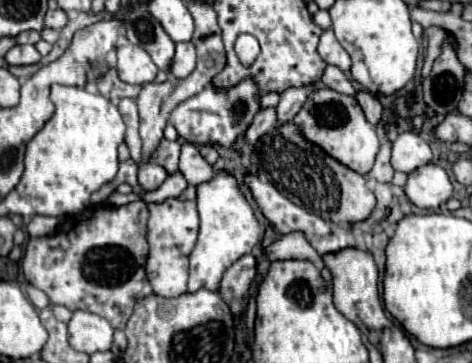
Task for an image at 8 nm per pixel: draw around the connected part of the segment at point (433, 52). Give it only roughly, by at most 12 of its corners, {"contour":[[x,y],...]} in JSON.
{"contour":[[427,27],[427,55],[421,67],[421,81],[431,73],[445,41],[441,27]]}

